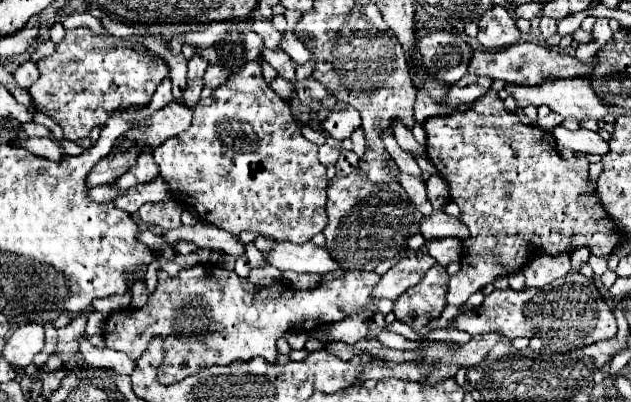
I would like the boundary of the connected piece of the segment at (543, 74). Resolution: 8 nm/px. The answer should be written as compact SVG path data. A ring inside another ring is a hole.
M517 43L513 47L501 49L501 51L471 51L471 61L469 61L469 73L477 77L491 77L491 79L501 79L507 83L547 83L547 79L569 79L569 77L579 77L579 75L589 75L591 67L595 65L595 57L589 63L581 63L573 55L563 55L557 51L551 51L547 47L535 45L535 43Z

